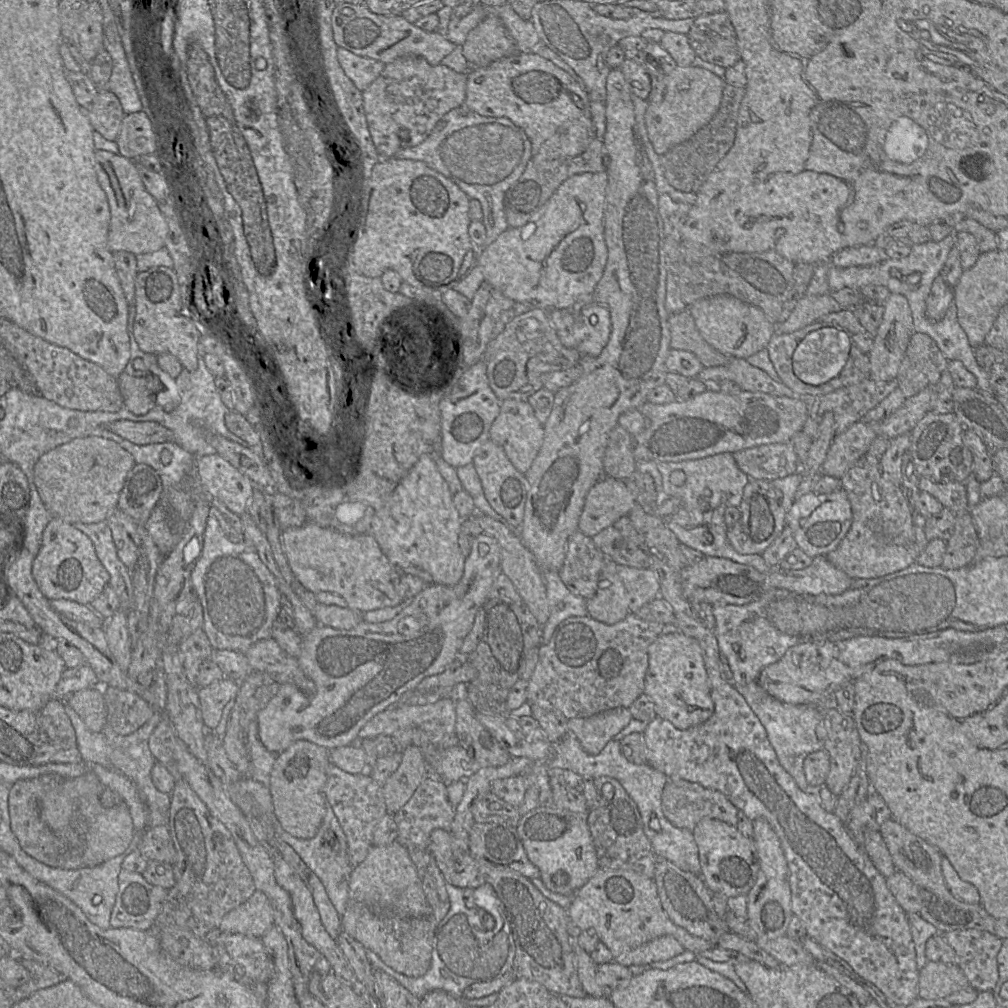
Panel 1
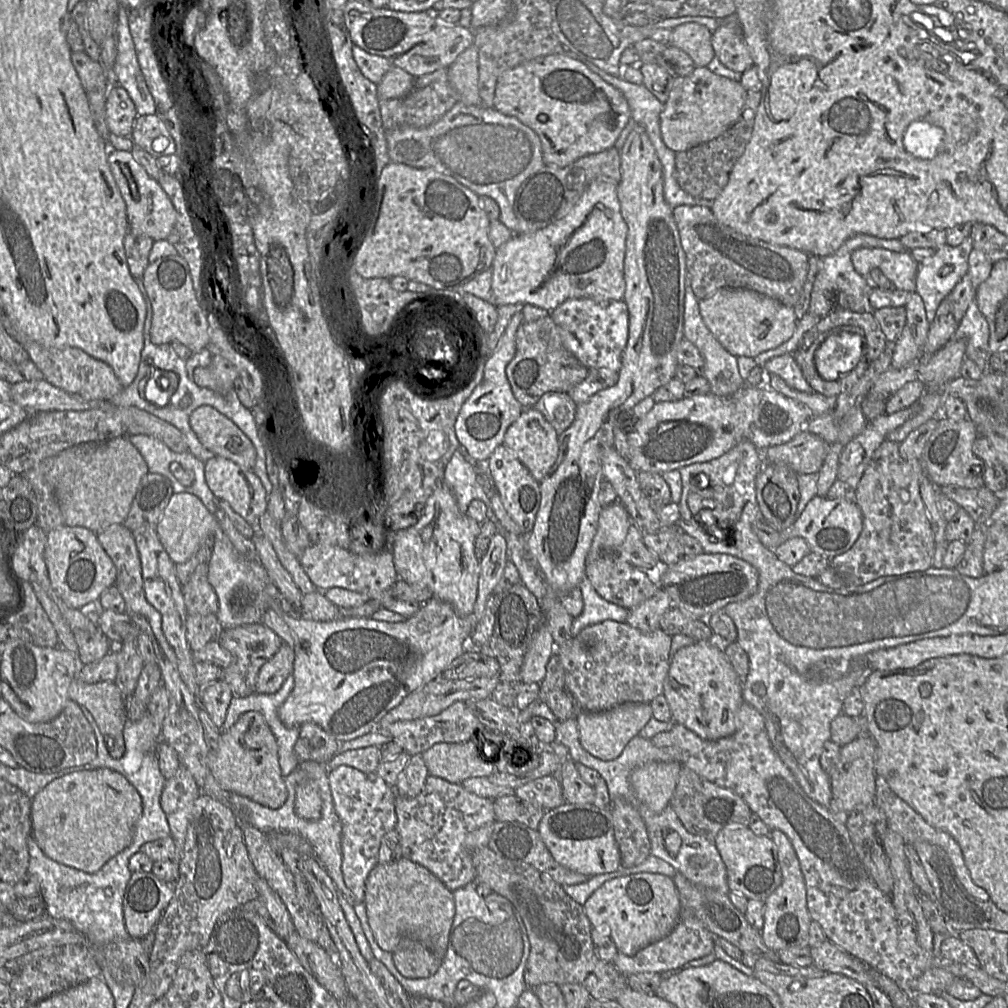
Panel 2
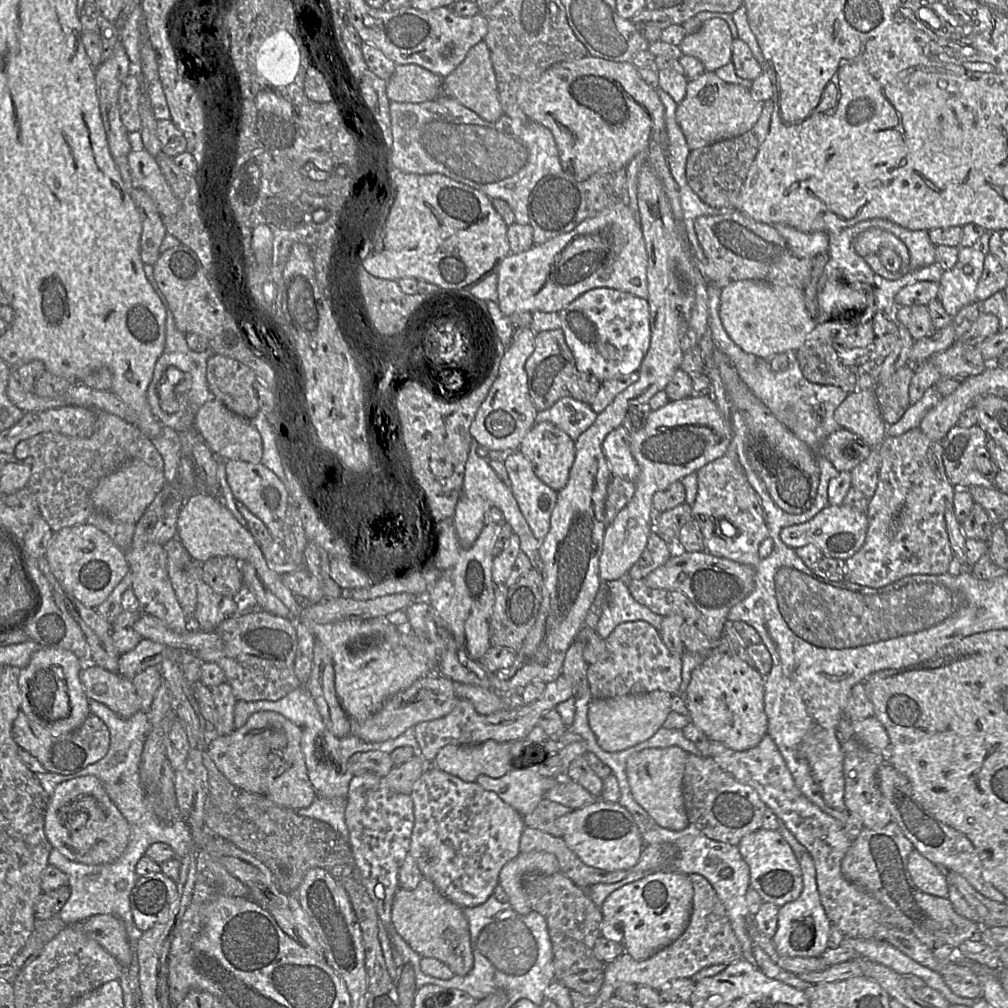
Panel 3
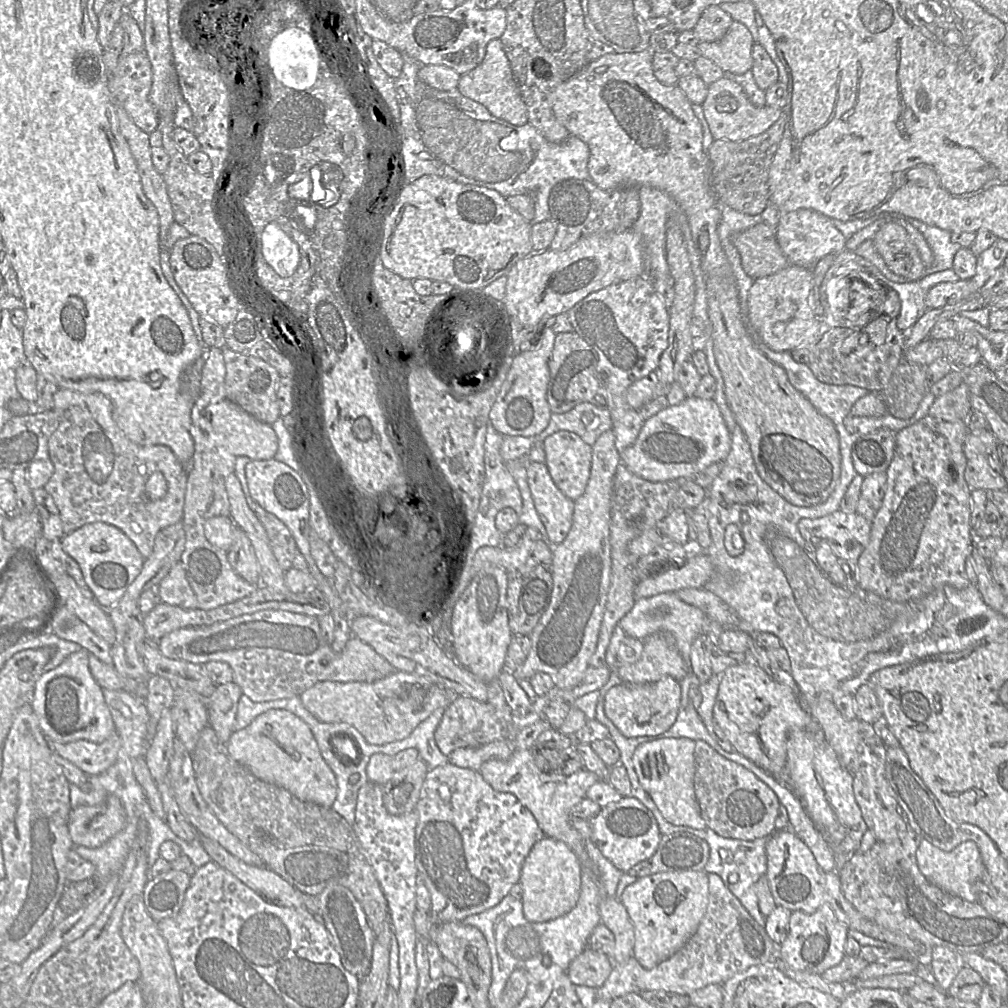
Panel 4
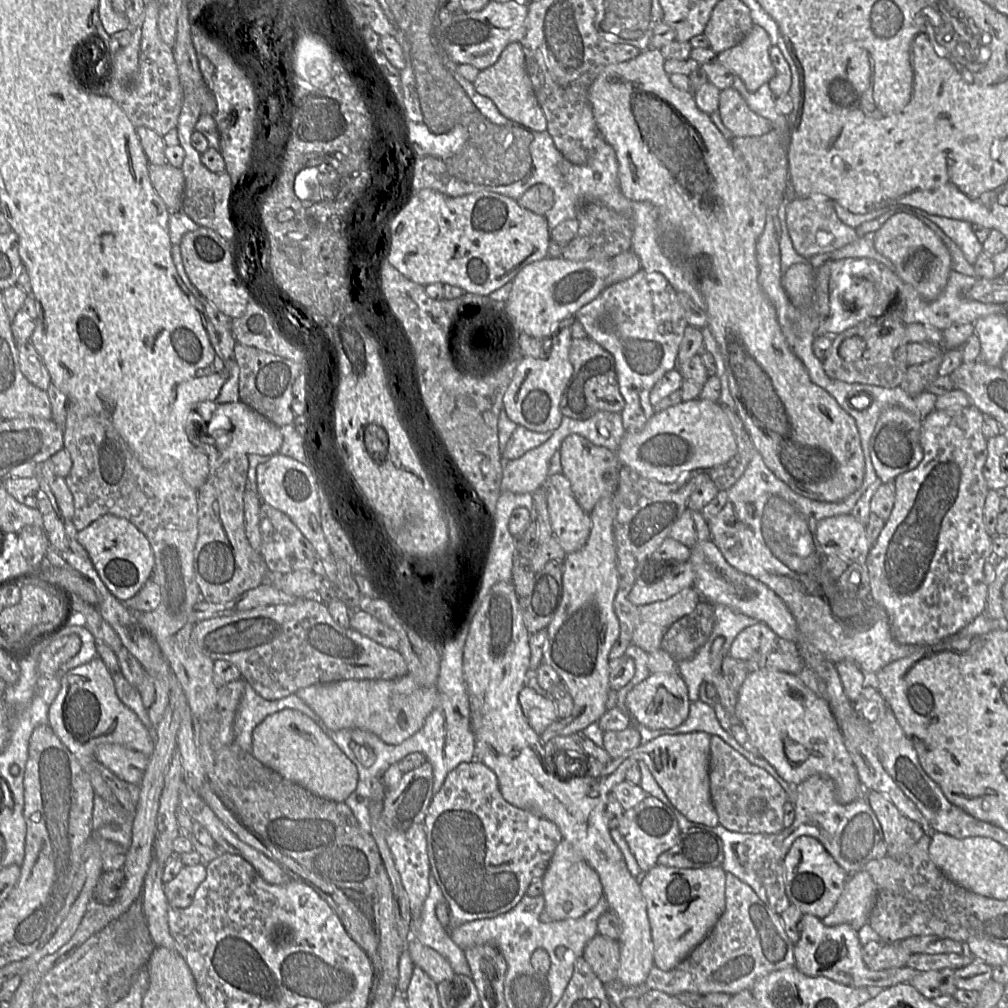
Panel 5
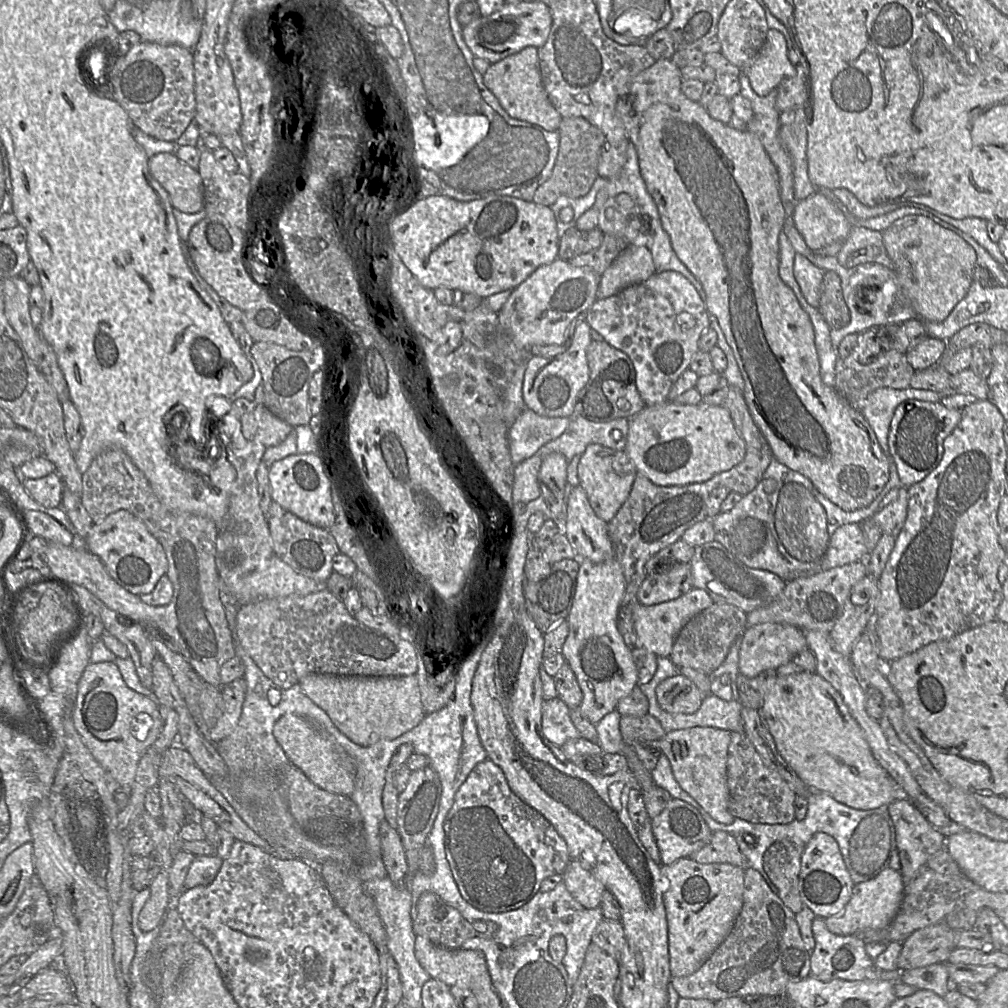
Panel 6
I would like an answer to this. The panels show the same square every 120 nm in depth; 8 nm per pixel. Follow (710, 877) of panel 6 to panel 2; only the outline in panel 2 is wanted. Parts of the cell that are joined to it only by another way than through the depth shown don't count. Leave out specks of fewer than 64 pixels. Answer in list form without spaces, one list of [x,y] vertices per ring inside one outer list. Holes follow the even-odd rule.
[[[639,873],[608,880],[593,892],[583,907],[592,927],[600,924],[610,927],[611,940],[617,951],[626,956],[633,956],[647,945],[666,937],[674,930],[681,915],[679,893],[673,879],[658,873]]]

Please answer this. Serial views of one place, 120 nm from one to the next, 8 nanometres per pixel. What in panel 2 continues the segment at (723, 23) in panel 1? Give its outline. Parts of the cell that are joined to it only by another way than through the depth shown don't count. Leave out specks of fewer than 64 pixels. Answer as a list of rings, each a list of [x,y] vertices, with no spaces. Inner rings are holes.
[[[721,22],[712,32],[711,44],[715,57],[728,69],[742,74],[753,66],[753,60],[743,39],[741,27],[739,29]]]

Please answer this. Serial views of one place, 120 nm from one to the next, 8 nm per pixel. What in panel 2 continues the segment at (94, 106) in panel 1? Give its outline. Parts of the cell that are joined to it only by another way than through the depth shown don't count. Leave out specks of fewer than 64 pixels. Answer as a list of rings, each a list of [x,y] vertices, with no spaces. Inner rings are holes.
[[[112,83],[105,102],[105,120],[110,133],[130,136],[137,116],[134,103],[127,91]]]

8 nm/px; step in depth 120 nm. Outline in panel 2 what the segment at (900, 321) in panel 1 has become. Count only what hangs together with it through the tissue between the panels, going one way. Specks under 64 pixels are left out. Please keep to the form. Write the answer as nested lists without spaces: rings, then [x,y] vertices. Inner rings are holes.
[[[912,292],[906,304],[906,324],[896,339],[890,368],[902,368],[917,360],[925,344],[930,327],[922,298]]]

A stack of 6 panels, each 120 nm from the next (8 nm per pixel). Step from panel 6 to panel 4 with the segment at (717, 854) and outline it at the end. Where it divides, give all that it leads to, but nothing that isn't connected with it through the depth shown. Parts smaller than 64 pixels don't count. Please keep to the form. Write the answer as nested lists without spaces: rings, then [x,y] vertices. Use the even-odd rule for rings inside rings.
[[[698,830],[662,836],[655,853],[624,874],[638,878],[673,871],[702,871],[709,859],[710,847]]]

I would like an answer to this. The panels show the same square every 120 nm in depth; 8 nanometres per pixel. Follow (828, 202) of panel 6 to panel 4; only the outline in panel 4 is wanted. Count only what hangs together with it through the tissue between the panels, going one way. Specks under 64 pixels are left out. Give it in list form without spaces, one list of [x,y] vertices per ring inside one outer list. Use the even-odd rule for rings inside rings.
[[[797,209],[781,214],[775,228],[780,247],[790,264],[812,267],[824,256],[846,249],[847,240],[834,226],[833,220],[811,209]]]

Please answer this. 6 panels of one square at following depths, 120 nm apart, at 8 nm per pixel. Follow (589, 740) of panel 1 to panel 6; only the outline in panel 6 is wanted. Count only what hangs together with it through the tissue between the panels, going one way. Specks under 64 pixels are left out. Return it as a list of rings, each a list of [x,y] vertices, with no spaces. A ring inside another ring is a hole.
[[[682,674],[664,679],[655,691],[659,706],[673,714],[695,713],[704,699],[704,694],[697,685]]]

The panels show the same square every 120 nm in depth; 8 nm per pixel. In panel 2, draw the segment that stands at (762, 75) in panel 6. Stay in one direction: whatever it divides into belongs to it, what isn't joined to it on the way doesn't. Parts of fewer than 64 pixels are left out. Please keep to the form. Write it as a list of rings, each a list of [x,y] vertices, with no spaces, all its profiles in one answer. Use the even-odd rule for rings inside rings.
[[[689,22],[672,29],[669,44],[688,54],[695,67],[707,67],[715,58],[711,38],[712,32],[707,27]]]

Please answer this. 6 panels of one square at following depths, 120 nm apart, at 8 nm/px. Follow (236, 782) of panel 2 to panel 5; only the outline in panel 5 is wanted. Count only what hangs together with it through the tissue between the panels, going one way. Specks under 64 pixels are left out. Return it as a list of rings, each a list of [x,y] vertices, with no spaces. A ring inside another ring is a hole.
[[[283,709],[267,716],[252,733],[251,754],[282,777],[311,793],[344,802],[356,789],[356,764],[314,720],[296,709]]]

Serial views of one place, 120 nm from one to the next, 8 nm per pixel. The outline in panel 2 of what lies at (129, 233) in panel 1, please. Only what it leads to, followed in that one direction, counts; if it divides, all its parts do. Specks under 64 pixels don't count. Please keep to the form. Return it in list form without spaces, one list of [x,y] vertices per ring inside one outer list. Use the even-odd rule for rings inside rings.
[[[109,149],[107,162],[112,177],[124,200],[129,230],[135,234],[143,234],[153,241],[167,239],[176,223],[176,210],[157,180],[151,178],[146,170],[134,159],[130,151]]]

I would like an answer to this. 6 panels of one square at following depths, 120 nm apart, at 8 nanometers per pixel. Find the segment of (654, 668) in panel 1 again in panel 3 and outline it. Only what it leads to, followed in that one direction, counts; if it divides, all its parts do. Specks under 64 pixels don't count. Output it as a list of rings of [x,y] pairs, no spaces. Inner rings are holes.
[[[720,653],[704,657],[702,663],[693,670],[687,688],[681,693],[691,723],[709,739],[730,749],[744,751],[755,747],[768,734],[768,718],[764,707],[765,677],[753,664],[735,654]]]

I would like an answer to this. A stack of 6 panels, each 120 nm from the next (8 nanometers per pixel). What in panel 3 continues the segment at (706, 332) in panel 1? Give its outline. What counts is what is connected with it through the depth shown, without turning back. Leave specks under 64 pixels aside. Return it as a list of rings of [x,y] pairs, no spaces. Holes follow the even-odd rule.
[[[758,280],[733,281],[722,288],[719,316],[735,345],[763,359],[797,351],[817,323],[807,312],[802,289]]]

